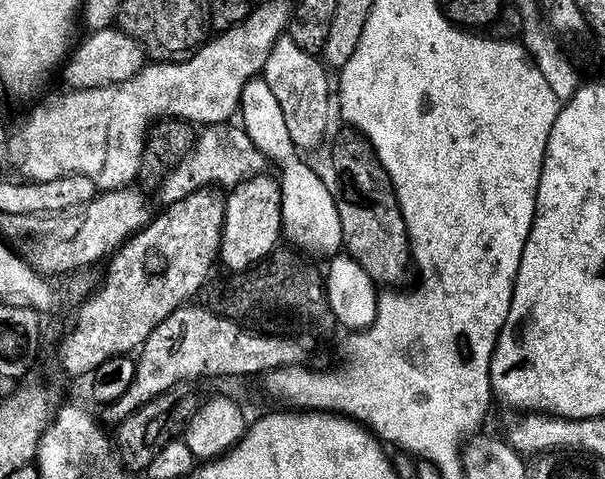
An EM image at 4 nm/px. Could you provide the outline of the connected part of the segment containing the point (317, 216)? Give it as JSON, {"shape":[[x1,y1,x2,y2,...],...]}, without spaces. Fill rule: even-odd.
{"shape":[[257,77,248,83,241,96,239,114,242,128,256,145,265,160,278,165,278,182,282,197,282,226,285,240,290,241,297,250,311,255,337,256,343,250,342,228,337,198,329,187,310,169,304,161,301,150,295,147,295,141,289,134,284,111,276,100,276,95,268,87,265,78]]}

